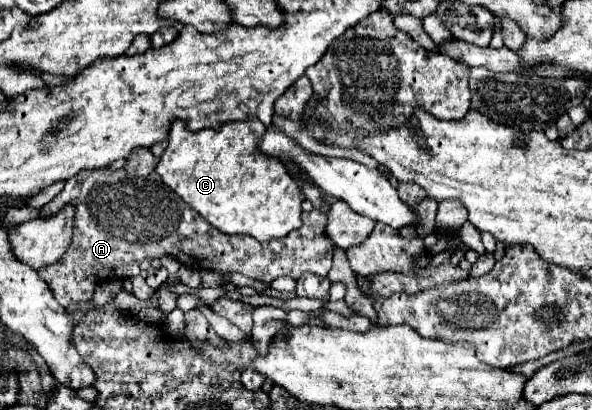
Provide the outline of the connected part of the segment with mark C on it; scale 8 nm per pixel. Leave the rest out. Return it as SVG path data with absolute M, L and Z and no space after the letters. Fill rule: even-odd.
M252 116L246 122L226 122L218 130L206 128L198 132L190 132L184 122L172 122L168 148L160 156L156 172L160 174L162 182L170 186L188 206L192 206L204 220L208 220L214 228L226 234L250 234L258 242L270 242L274 238L284 238L292 230L300 228L300 214L302 214L302 188L300 184L288 174L286 166L272 156L260 152L260 140L264 134L264 124Z

